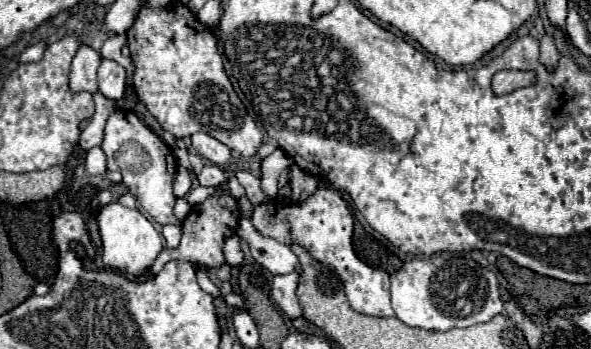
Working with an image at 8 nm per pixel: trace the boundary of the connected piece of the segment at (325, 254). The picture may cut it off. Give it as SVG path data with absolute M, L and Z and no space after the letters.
M319 188L313 196L309 196L305 202L297 206L279 204L277 200L271 200L263 206L255 206L251 222L263 236L271 236L281 244L299 242L311 252L315 260L335 268L343 280L345 296L355 312L377 316L377 318L393 316L393 310L389 304L389 274L385 270L367 266L355 256L351 246L353 216L337 190Z

